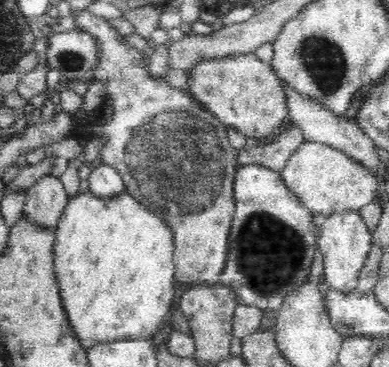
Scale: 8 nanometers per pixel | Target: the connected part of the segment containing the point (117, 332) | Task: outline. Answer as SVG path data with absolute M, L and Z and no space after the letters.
M127 190L118 197L105 200L93 196L90 192L72 197L66 203L65 214L59 219L56 226L56 241L53 249L54 271L59 285L61 300L67 318L73 330L76 331L77 338L80 339L84 347L92 347L96 343L117 342L122 339L144 339L151 341L157 330L161 330L165 322L165 314L169 312L175 296L175 288L178 285L174 274L174 246L173 231L167 223L160 218L160 214L148 211L148 208L134 199Z

